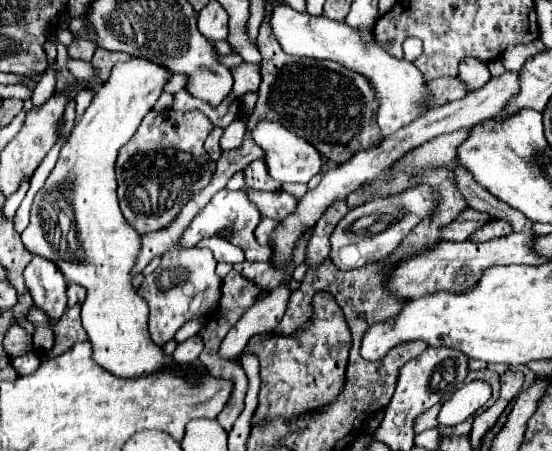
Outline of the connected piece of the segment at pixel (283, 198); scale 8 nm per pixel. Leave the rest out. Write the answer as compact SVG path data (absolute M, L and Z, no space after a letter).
M250 189L248 193L250 193L250 199L258 205L262 217L282 221L282 217L286 217L286 207L296 207L296 199L292 195L288 195L286 191L266 193L266 191Z

